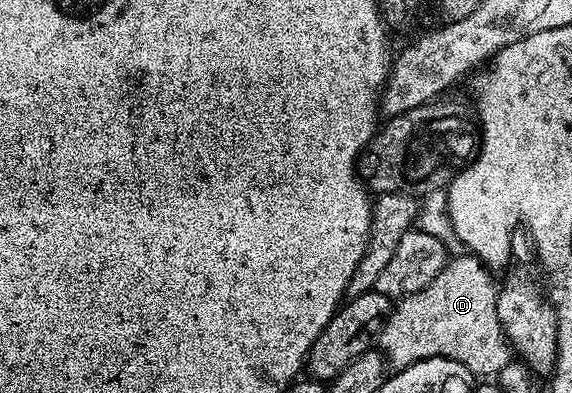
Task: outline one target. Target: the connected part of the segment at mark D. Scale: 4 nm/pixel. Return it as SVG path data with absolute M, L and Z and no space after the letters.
M454 255L431 285L396 300L375 340L386 364L400 369L424 359L450 359L459 361L474 377L496 377L515 352L499 325L499 287L489 275L490 268L476 255Z

